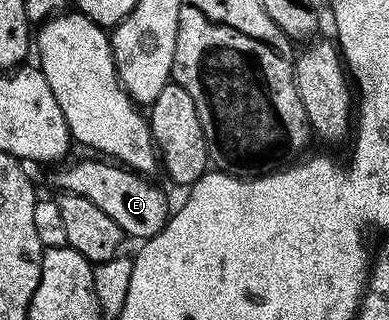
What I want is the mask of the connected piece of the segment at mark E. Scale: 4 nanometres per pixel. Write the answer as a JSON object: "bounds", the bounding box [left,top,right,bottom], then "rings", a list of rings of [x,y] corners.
{"bounds":[56,159,170,241],"rings":[[[84,159],[73,167],[61,166],[61,171],[56,175],[59,190],[73,191],[94,201],[94,205],[98,205],[98,209],[102,209],[106,217],[114,217],[125,236],[132,238],[133,235],[134,238],[140,239],[139,241],[153,239],[168,224],[170,207],[168,211],[167,197],[148,180],[151,178],[115,162],[96,159]]]}

